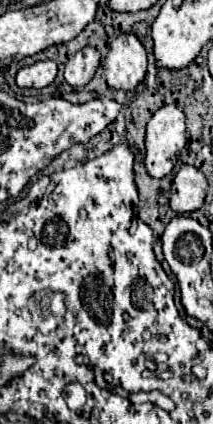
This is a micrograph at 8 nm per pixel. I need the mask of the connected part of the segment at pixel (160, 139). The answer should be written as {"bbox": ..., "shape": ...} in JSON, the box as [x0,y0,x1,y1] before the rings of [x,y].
{"bbox":[145,106,187,178],"shape":[[[175,106],[159,108],[153,118],[147,122],[145,134],[145,170],[151,178],[165,178],[175,162],[179,152],[187,144],[185,114]]]}

